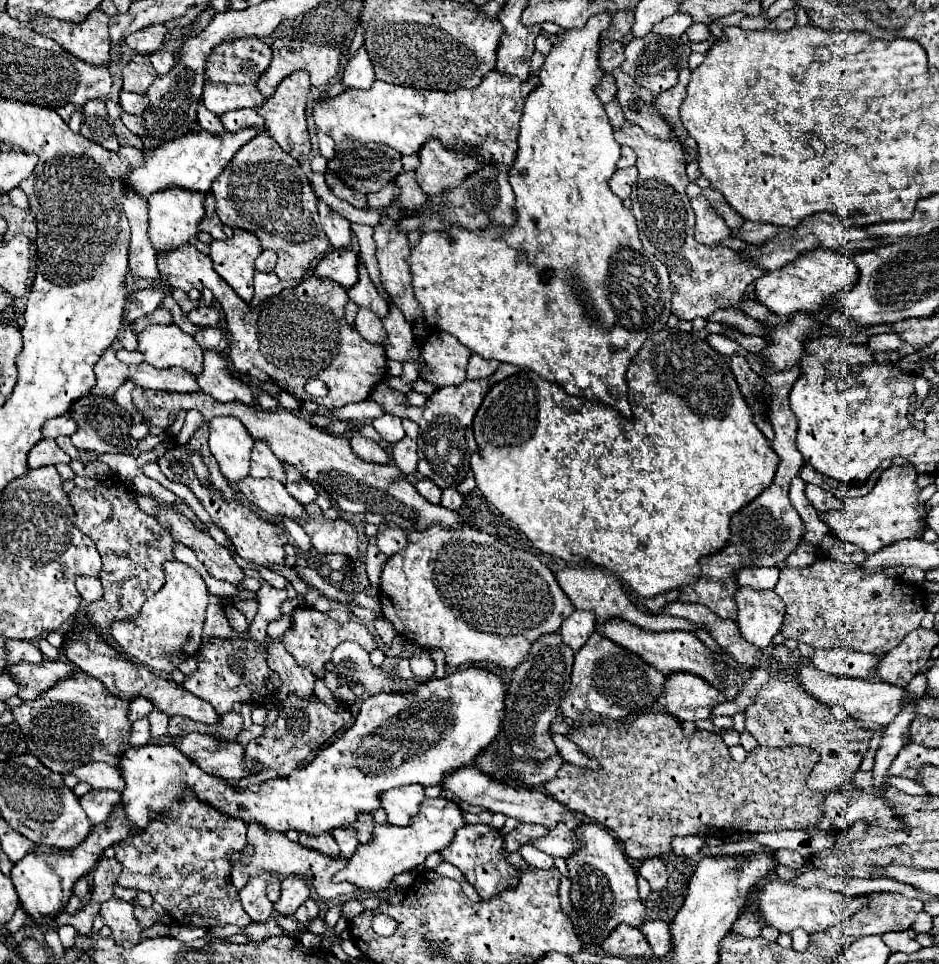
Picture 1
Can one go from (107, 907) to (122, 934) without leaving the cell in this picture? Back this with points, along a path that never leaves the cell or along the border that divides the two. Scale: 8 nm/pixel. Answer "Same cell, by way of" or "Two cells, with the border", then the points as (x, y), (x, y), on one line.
Same cell, by way of (123, 921), (129, 933)

